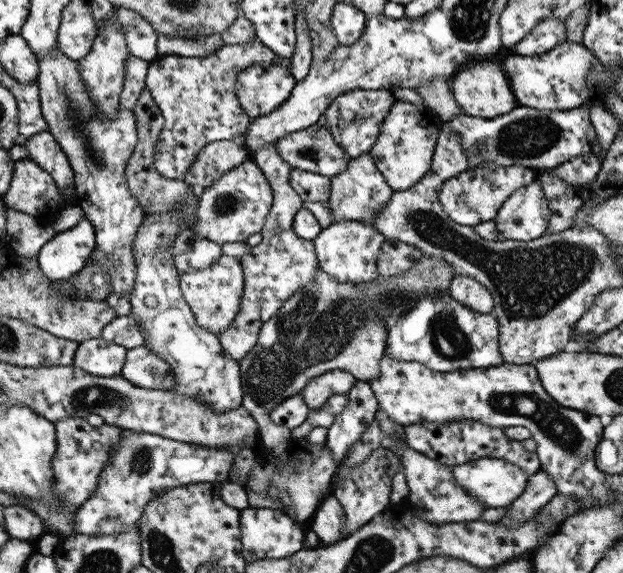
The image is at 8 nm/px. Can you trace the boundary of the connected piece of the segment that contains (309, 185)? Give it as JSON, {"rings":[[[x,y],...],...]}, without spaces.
{"rings":[[[292,168],[289,183],[303,201],[327,201],[331,193],[331,179],[316,173]]]}

